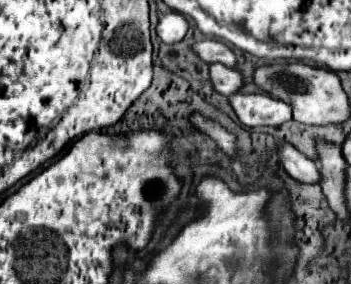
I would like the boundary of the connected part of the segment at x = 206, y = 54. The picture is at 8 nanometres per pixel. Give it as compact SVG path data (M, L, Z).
M204 39L204 41L196 41L190 45L192 51L206 63L222 63L226 67L234 67L236 65L236 57L232 53L230 47L226 47L222 41L216 39Z

